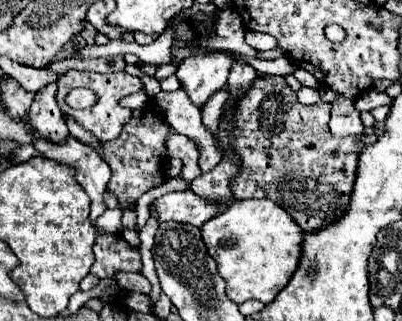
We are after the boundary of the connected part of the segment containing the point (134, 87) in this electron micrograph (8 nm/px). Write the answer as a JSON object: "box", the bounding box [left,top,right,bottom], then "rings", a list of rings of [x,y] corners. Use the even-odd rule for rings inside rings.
{"box":[56,71,142,141],"rings":[[[68,71],[68,73],[64,73],[64,75],[60,77],[60,81],[58,81],[58,95],[56,95],[56,101],[58,101],[60,109],[62,109],[62,113],[72,115],[86,131],[92,131],[100,141],[110,141],[110,139],[114,139],[114,137],[120,135],[122,127],[126,125],[126,121],[130,119],[130,113],[132,113],[130,109],[122,109],[122,107],[118,105],[118,101],[120,101],[122,97],[130,95],[130,93],[140,91],[140,89],[142,89],[142,81],[140,81],[138,77],[134,77],[134,75],[128,75],[126,71],[120,71],[120,73],[106,73],[106,75],[102,75],[102,73]],[[76,87],[88,87],[88,89],[92,89],[92,91],[98,95],[98,103],[96,103],[92,109],[80,109],[80,111],[68,107],[64,99],[66,99],[66,95],[68,95],[72,89],[76,89]]]}

